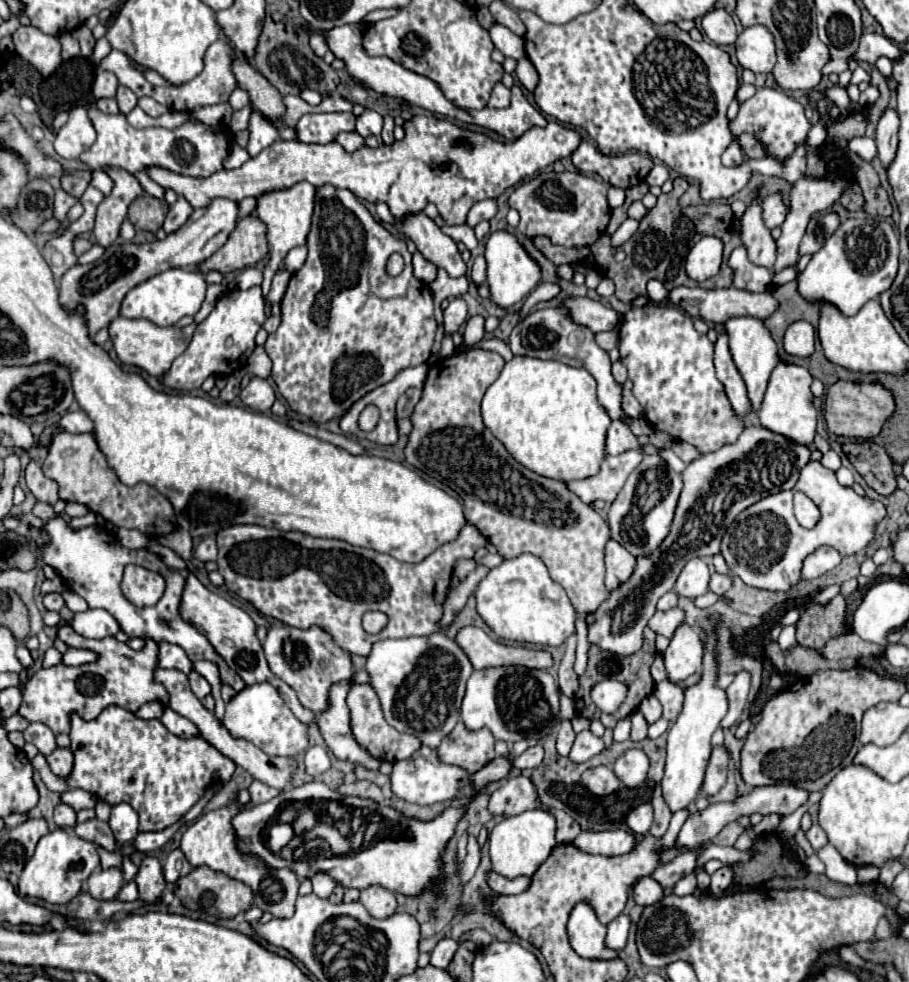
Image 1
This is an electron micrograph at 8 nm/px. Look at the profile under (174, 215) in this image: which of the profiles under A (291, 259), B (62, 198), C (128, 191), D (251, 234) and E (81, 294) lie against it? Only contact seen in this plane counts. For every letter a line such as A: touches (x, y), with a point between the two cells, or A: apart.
A: apart
B: apart
C: apart
D: apart
E: touches (182, 224)

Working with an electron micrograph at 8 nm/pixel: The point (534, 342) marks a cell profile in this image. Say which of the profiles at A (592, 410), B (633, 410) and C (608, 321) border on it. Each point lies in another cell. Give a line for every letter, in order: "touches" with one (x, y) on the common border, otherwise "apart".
A: touches (576, 367)
B: touches (621, 401)
C: touches (576, 322)

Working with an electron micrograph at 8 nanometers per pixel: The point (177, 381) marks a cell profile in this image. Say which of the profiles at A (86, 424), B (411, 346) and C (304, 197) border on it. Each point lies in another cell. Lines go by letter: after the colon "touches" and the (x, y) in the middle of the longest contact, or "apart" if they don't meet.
A: apart
B: touches (286, 289)
C: touches (270, 284)

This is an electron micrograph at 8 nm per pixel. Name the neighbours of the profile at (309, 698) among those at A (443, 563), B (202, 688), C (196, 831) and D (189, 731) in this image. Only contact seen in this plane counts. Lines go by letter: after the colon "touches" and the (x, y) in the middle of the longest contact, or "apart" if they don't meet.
A: touches (317, 626)
B: apart
C: apart
D: apart

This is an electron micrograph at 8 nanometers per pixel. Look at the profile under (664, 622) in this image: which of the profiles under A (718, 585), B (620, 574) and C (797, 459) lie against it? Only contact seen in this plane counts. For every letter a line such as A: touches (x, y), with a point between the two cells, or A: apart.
A: apart
B: apart
C: touches (651, 617)

